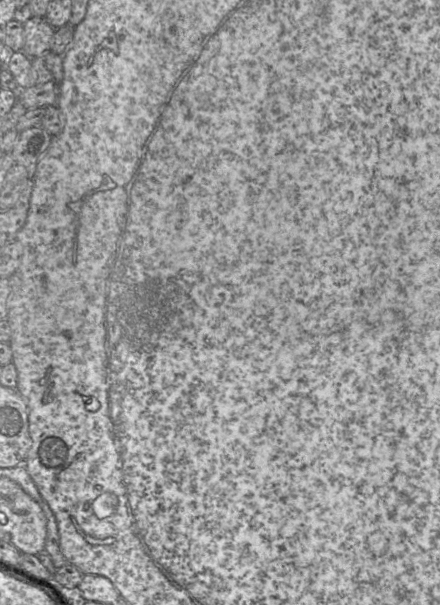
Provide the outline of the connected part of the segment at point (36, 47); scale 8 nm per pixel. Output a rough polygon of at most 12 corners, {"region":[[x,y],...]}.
{"region":[[45,17],[24,23],[22,51],[36,58],[51,51],[55,28]]}

